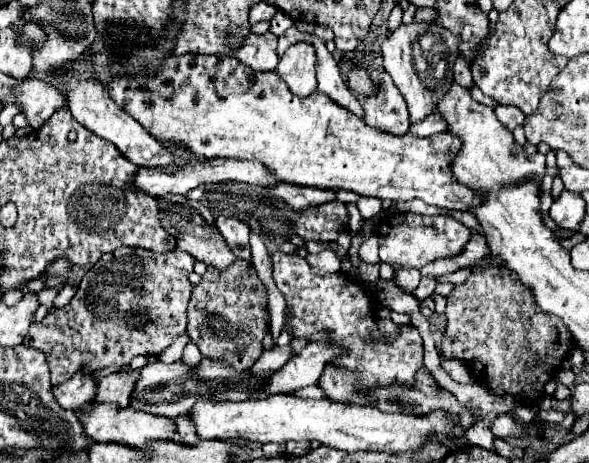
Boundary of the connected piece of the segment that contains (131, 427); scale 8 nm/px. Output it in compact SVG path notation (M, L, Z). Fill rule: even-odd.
M85 403L79 409L75 409L85 435L89 439L95 439L99 443L125 443L131 447L143 447L151 441L161 441L161 439L171 439L175 437L175 421L167 417L157 417L149 415L143 411L135 411L133 407L119 407L117 403Z

